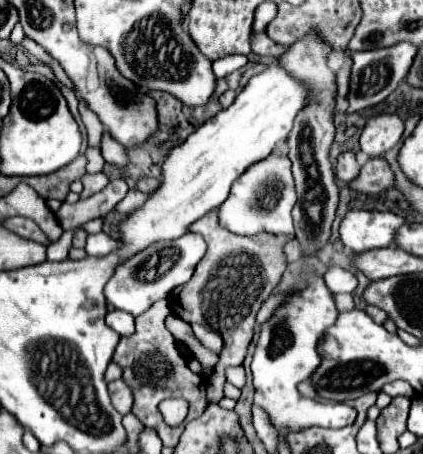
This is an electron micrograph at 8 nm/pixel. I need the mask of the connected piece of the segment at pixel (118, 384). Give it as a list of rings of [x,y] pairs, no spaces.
[[[122,380],[110,382],[108,384],[108,392],[110,392],[112,406],[116,410],[120,410],[120,414],[128,414],[132,410],[132,392],[128,390],[128,386]]]

